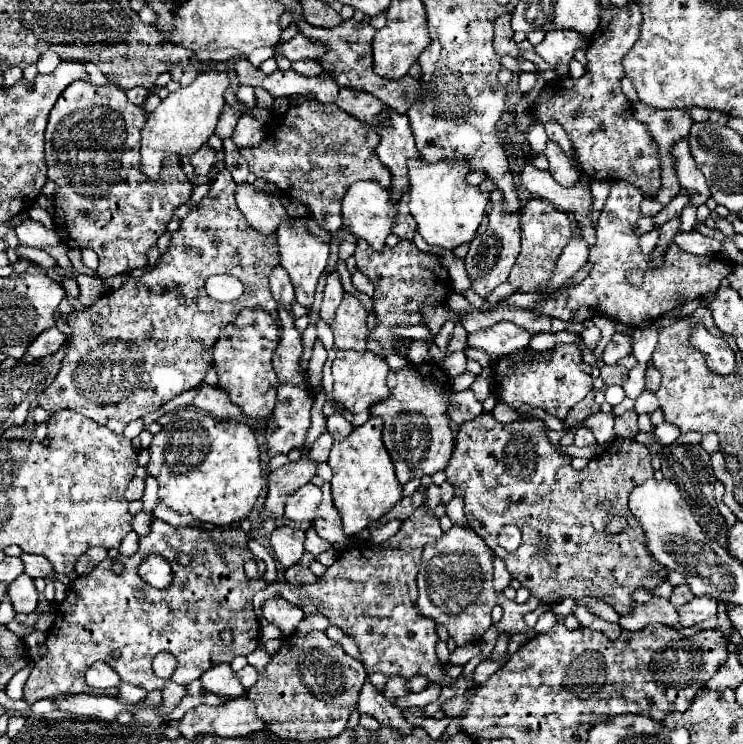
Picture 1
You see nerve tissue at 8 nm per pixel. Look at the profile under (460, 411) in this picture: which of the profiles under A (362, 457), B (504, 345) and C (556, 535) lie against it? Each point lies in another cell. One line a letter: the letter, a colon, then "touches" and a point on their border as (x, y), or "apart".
A: apart
B: apart
C: touches (471, 419)

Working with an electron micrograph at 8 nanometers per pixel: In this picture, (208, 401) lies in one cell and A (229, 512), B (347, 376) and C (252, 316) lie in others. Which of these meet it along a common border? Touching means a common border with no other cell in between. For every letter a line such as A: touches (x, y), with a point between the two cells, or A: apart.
A: touches (213, 416)
B: apart
C: touches (230, 398)

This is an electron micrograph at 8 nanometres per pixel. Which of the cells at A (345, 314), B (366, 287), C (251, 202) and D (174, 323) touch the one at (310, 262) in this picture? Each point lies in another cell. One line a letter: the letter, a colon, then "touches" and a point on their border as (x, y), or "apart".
A: apart
B: apart
C: touches (282, 224)
D: touches (276, 248)

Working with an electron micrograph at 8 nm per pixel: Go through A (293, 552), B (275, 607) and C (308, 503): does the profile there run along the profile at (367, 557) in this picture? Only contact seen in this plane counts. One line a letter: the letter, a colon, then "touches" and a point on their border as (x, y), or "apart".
A: apart
B: touches (298, 605)
C: apart

